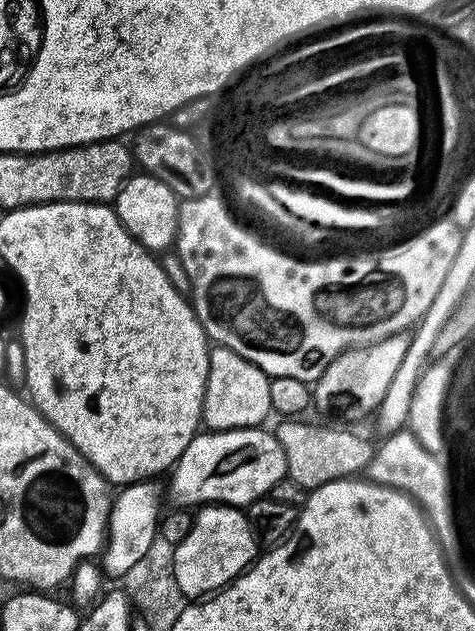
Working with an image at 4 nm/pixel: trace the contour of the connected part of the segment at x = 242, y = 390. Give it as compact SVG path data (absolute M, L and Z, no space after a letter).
M218 344L210 347L209 376L203 397L202 425L208 431L250 430L264 425L267 417L272 417L270 404L271 378L261 368L257 368L245 356L233 352L227 346Z

